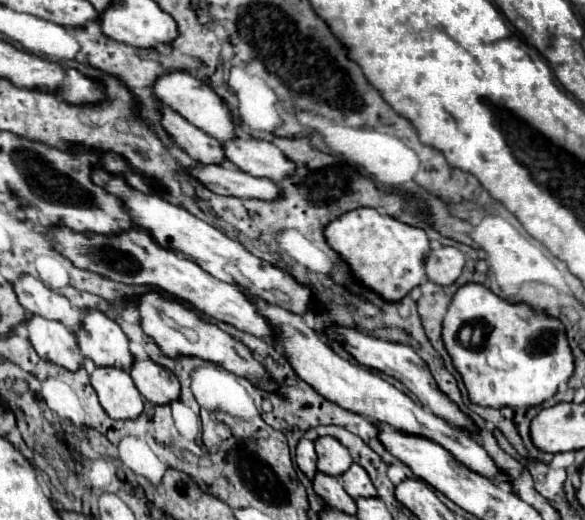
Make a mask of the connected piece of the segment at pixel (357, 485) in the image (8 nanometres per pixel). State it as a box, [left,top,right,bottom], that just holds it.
[342,465,376,499]

